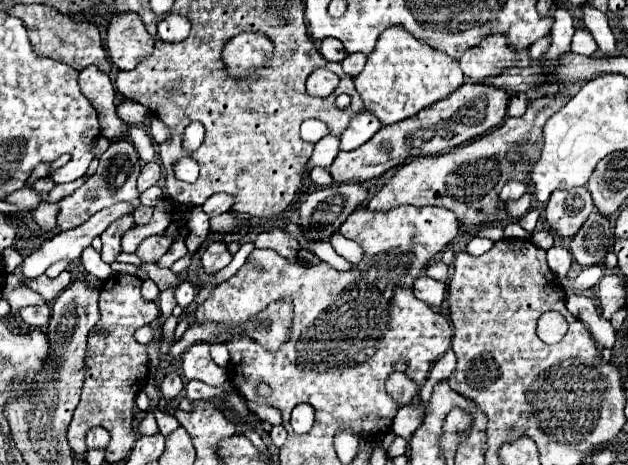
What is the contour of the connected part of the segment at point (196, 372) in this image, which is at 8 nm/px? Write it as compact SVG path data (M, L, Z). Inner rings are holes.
M204 342L188 348L188 352L184 354L182 370L188 380L200 380L210 386L222 386L228 380L226 370L214 364L214 360L210 358L208 344Z

